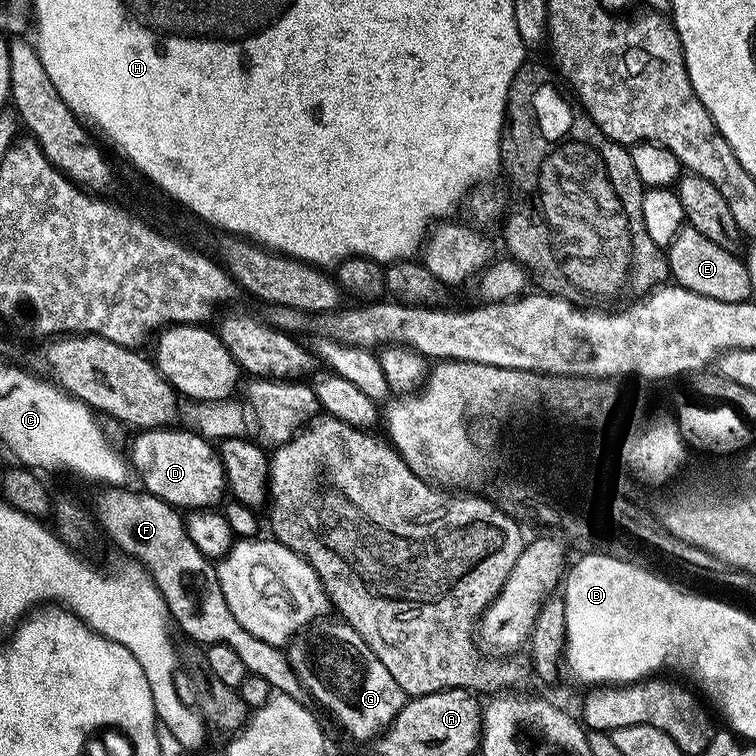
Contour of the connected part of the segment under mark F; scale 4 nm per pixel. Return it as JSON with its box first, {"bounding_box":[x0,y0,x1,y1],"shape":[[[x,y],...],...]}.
{"bounding_box":[95,486,306,701],"shape":[[[124,486],[105,487],[96,500],[95,519],[103,535],[108,535],[125,552],[125,557],[139,561],[148,569],[151,583],[162,594],[175,627],[179,631],[181,628],[201,646],[225,644],[232,647],[242,657],[249,674],[266,678],[277,693],[303,701],[306,693],[290,666],[287,651],[270,642],[262,642],[262,638],[254,638],[254,634],[242,630],[238,618],[230,614],[230,606],[226,606],[226,598],[222,598],[222,586],[218,586],[213,561],[190,542],[190,534],[184,528],[185,517],[162,498],[143,490],[128,490]]]}

